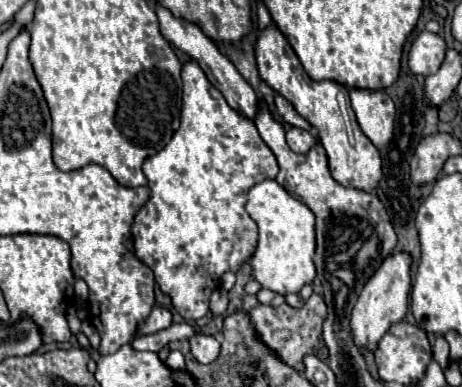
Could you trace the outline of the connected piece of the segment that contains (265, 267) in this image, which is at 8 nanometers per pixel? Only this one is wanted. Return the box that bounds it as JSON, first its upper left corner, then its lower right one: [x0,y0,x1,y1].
[246,180,316,294]

